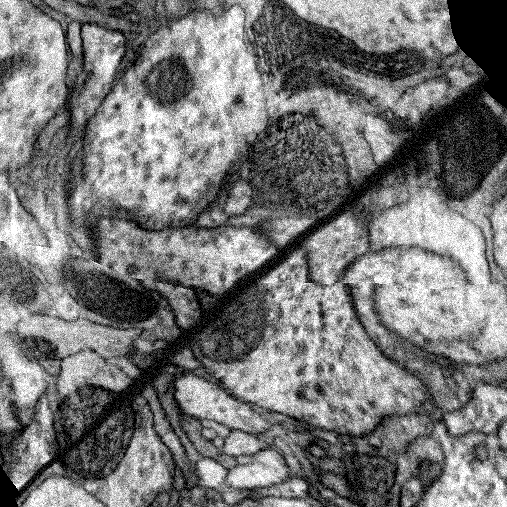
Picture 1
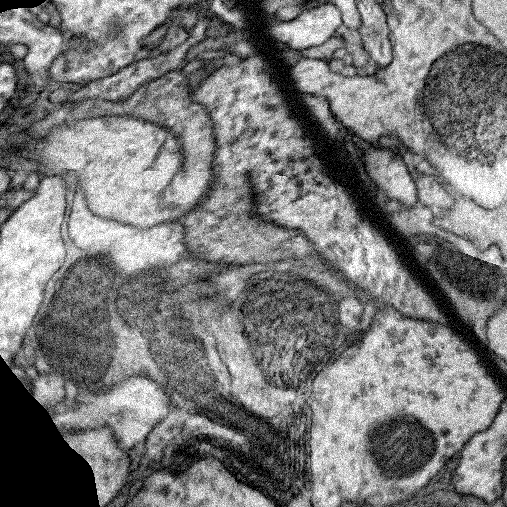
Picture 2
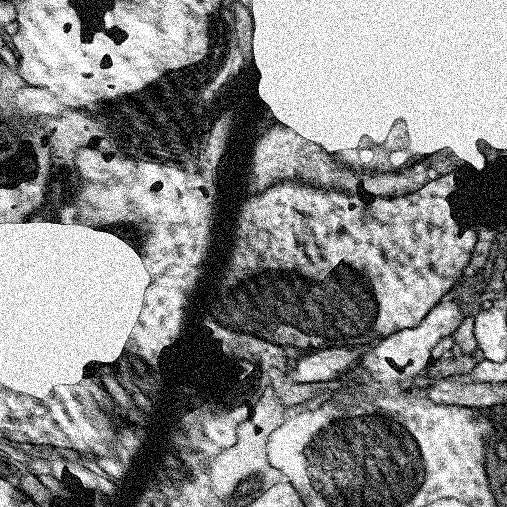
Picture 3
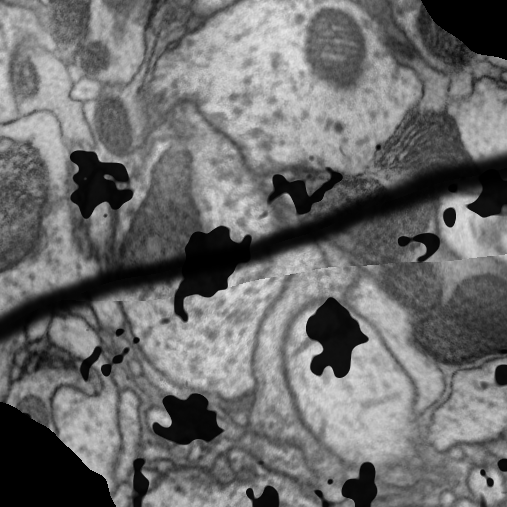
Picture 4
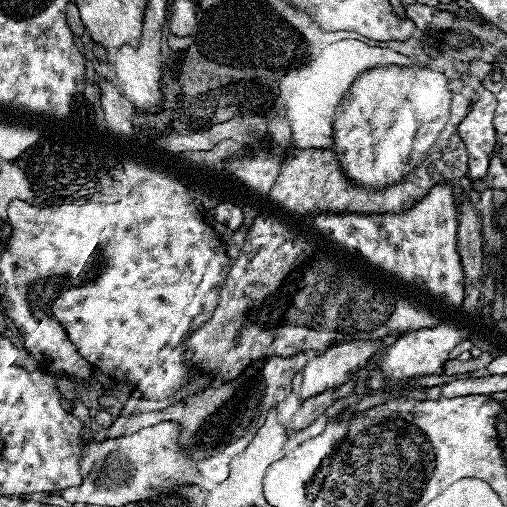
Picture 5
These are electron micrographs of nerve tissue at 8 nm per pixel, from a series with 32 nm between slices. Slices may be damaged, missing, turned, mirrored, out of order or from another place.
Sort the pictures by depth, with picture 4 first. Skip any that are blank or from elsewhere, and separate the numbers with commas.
4, 2, 3, 5, 1

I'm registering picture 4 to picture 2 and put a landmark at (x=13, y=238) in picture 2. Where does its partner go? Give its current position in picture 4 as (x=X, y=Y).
(x=490, y=420)

